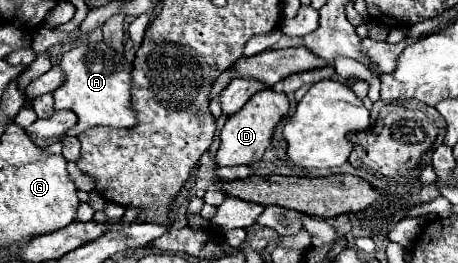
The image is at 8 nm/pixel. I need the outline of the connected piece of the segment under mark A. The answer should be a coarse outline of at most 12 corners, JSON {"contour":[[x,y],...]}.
{"contour":[[104,42],[62,56],[54,108],[130,128],[130,64]]}

